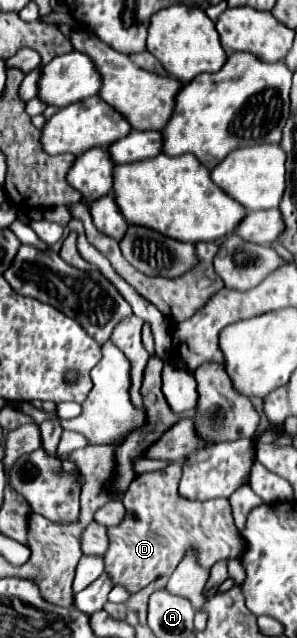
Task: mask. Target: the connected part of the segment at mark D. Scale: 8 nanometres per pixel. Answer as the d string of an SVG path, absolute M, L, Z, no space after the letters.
M181 461L169 463L163 471L141 473L129 485L129 491L123 497L127 513L117 527L109 529L109 549L105 551L105 573L113 585L121 585L129 593L137 593L153 579L171 575L189 547L197 547L207 569L219 559L237 559L241 543L239 531L233 525L229 501L189 501L179 495L179 481Z

